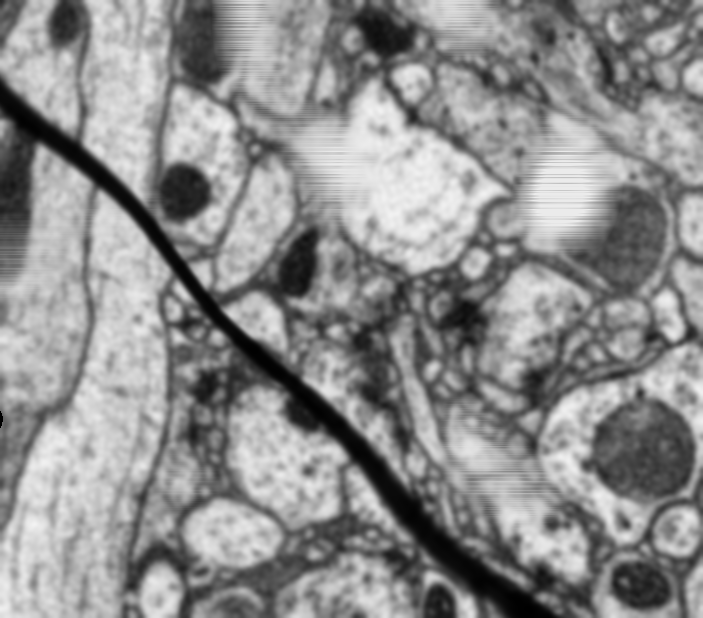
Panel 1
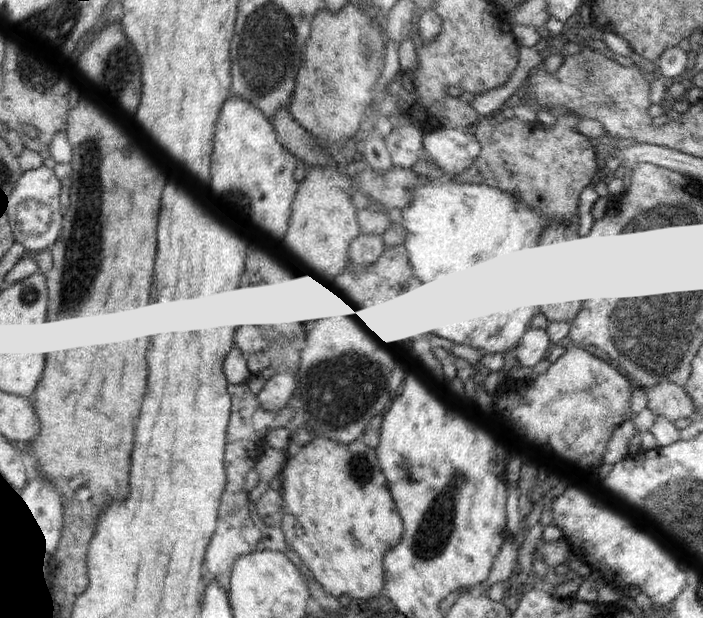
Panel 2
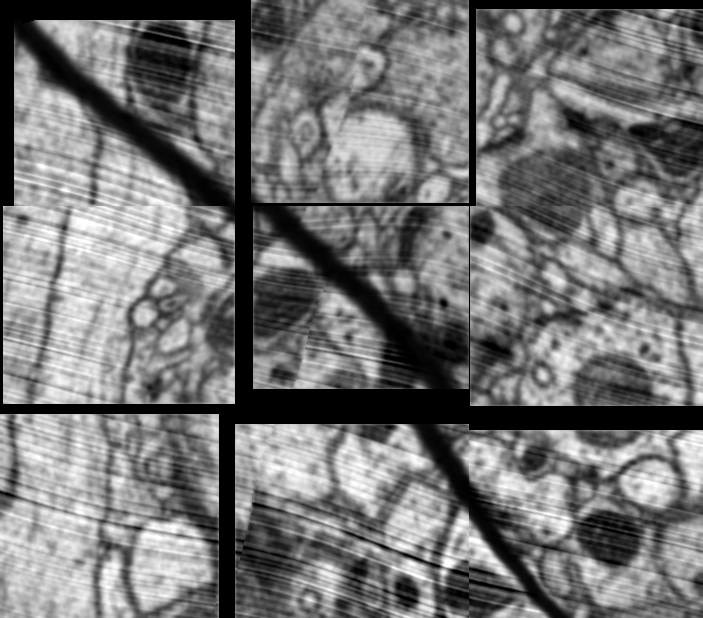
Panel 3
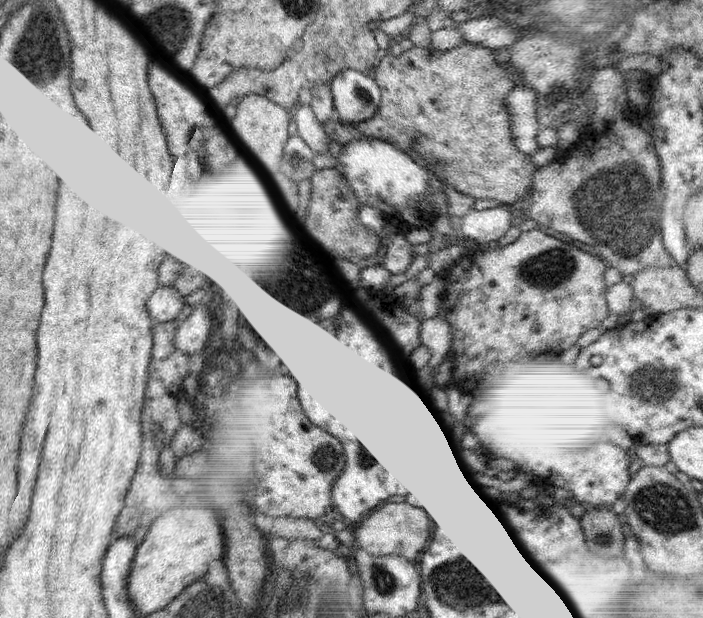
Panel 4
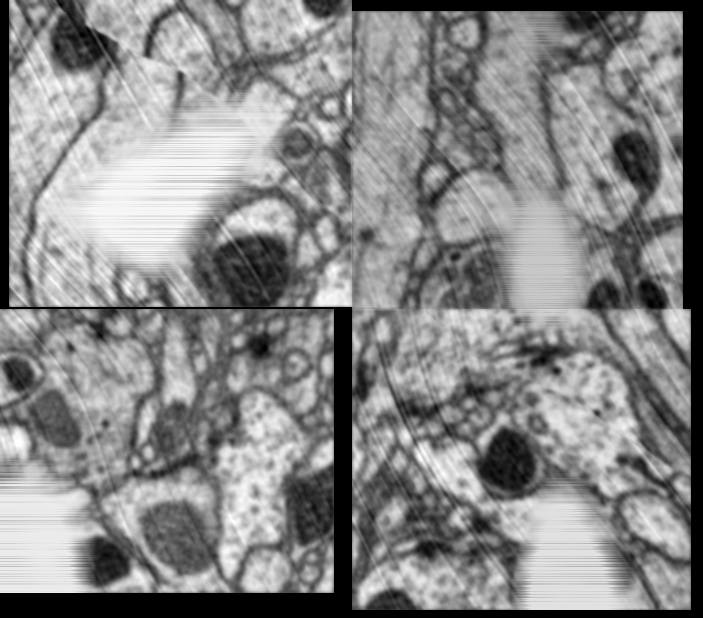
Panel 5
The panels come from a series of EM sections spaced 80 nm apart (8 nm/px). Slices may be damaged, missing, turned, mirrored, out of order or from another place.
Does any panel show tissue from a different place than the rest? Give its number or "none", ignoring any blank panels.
none

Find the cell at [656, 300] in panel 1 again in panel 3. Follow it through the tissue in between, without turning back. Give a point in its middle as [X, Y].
[606, 227]

